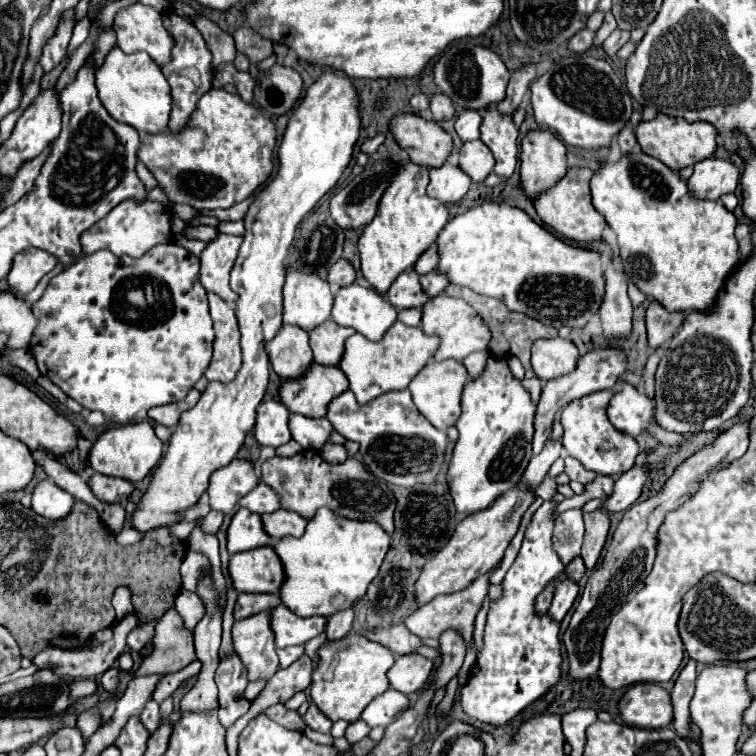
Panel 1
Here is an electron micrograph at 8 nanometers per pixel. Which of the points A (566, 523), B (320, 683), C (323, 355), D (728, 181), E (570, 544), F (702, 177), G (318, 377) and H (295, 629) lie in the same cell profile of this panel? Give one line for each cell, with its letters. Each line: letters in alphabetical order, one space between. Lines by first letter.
A E
B
C
D F
G
H

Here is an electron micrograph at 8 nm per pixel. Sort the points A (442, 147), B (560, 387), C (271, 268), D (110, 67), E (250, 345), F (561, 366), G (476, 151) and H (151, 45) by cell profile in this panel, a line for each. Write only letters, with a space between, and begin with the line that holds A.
A
B
C E
D
F
G
H

